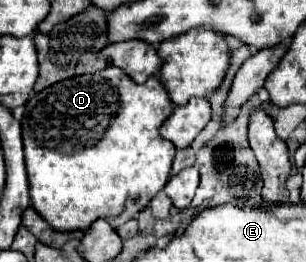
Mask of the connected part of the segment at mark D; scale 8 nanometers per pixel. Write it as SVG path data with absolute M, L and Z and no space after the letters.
M107 66L89 76L61 80L37 92L25 104L21 120L31 206L51 228L63 232L87 230L97 218L107 218L113 228L131 220L169 182L175 146L161 138L159 128L171 112L173 102L157 76L137 84L117 66Z

